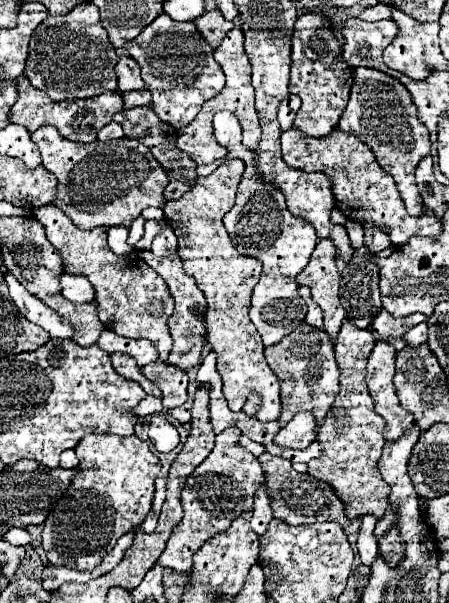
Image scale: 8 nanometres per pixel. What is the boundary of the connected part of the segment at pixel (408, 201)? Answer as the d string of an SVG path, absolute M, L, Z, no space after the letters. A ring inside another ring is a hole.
M356 68L350 102L340 118L338 128L342 132L352 132L352 134L358 132L354 136L358 136L364 144L370 146L378 164L394 178L408 214L420 216L424 206L422 206L422 196L414 182L414 170L418 162L430 154L430 140L426 126L416 116L416 106L408 90L396 78L380 70Z

